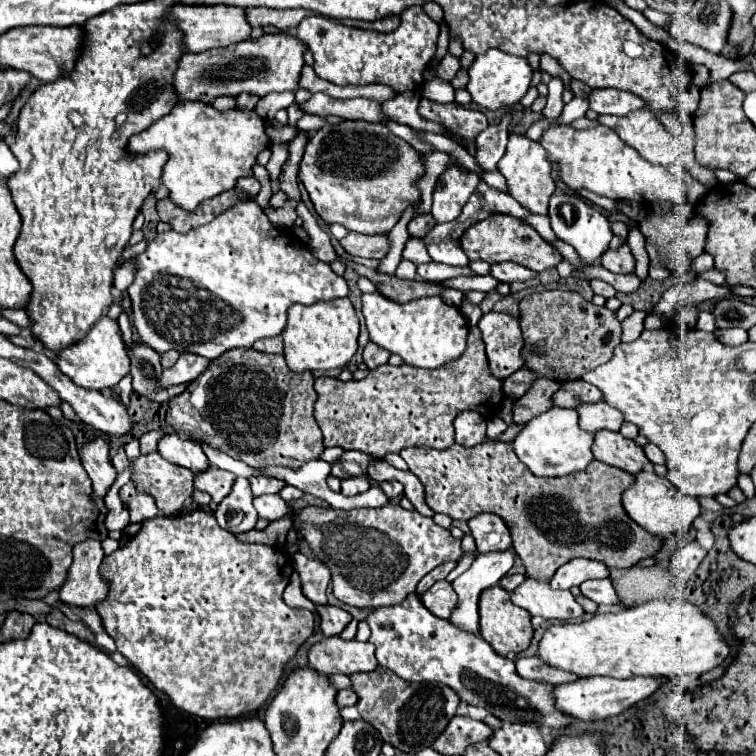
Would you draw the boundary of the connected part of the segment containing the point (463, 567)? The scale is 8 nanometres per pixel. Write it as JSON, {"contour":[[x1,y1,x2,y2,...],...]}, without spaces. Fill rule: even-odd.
{"contour":[[467,551,467,553,457,561,456,567,447,576,447,581,454,581,461,573,465,572,469,568,469,565,473,563,475,557,477,557,477,551]]}

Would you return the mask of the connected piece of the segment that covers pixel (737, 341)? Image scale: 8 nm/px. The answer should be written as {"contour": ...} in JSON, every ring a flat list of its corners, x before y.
{"contour":[[717,329,715,337,723,345,741,345,747,341,747,331,743,331,743,329]]}

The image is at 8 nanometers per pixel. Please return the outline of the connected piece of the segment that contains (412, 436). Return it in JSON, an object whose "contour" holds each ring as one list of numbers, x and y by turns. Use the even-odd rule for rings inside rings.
{"contour":[[477,327,469,329,467,347,459,359,437,369,413,365,381,365,361,381,341,381,337,377,319,377,315,381,319,395,315,419,323,431,325,447,343,447,371,453,379,459,385,453,399,453,405,447,449,449,453,439,453,419,459,411,479,411,491,417,503,401,501,381,487,367,483,339]]}

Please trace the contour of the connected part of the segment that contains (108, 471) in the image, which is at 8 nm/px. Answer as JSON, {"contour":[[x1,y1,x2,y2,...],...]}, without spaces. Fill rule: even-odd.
{"contour":[[97,437,91,443,87,443,81,449,81,461,83,461,83,467,85,467,87,475,89,475,89,479,93,481,91,497,93,499,105,497,109,487,113,485,113,481,117,477,115,467,113,467,111,457,109,457,109,443,107,443,107,439]]}

